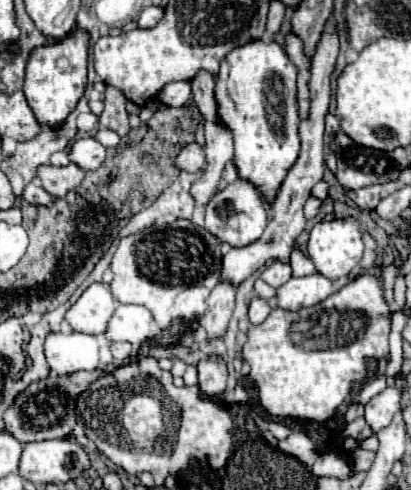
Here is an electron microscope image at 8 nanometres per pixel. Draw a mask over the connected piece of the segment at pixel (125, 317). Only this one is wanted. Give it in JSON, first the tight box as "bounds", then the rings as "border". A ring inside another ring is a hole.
{"bounds":[105,304,155,348],"border":[[[123,304],[113,314],[113,320],[109,322],[105,336],[113,342],[119,340],[131,342],[137,348],[143,340],[151,338],[153,332],[155,332],[155,320],[145,306]]]}

